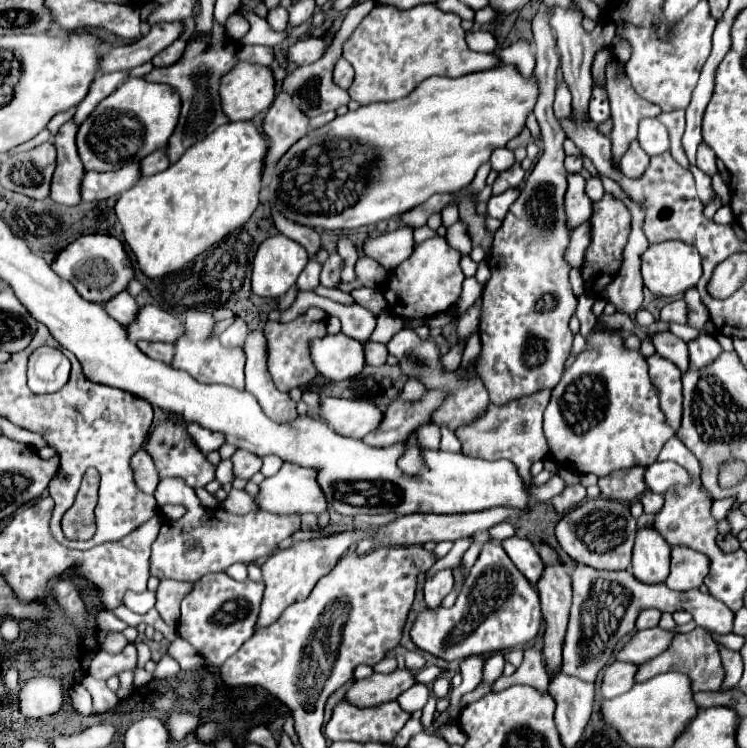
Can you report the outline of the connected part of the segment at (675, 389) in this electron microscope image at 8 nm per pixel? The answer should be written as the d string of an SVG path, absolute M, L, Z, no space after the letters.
M661 355L645 357L649 365L649 377L651 383L657 387L659 395L659 407L665 415L667 425L677 433L681 427L681 415L683 415L683 395L681 395L681 373L675 363L663 359Z

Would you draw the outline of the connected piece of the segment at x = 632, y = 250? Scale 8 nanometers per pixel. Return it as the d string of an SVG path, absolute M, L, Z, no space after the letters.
M601 177L603 181L603 187L607 193L613 193L615 197L619 197L621 201L627 203L629 211L631 211L631 217L633 217L633 223L631 223L631 235L629 235L629 243L625 247L625 263L623 263L623 269L621 273L615 277L615 281L605 289L603 297L607 297L609 303L615 305L615 309L619 313L625 313L625 315L633 315L639 311L641 303L643 303L643 281L641 281L641 253L649 247L649 241L647 237L643 235L643 209L639 205L633 205L631 199L623 193L623 189L611 181L611 179L605 179Z

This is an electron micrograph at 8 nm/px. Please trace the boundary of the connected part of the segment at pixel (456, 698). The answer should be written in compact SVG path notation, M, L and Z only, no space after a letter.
M473 657L473 659L463 659L461 661L461 675L463 675L463 683L451 691L451 705L449 705L449 719L448 725L454 725L456 723L457 715L459 715L459 703L461 703L461 697L469 691L473 691L479 683L481 683L481 677L483 677L483 665L485 665L487 657Z

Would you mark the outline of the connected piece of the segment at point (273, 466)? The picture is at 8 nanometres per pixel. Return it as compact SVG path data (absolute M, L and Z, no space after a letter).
M267 455L267 457L263 457L261 473L263 473L265 477L273 477L273 475L281 469L281 465L283 465L283 461L281 461L279 457L275 457L275 455Z

